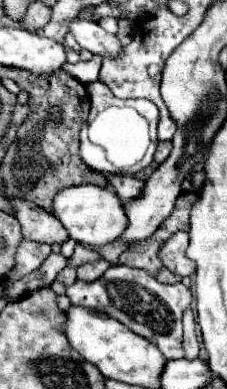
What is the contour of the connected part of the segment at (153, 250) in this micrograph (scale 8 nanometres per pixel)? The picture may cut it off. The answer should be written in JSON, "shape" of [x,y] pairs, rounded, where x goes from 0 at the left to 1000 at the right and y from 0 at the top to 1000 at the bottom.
{"shape":[[[714,581],[670,612],[652,612],[652,622],[626,622],[626,627],[590,627],[590,632],[564,632],[537,658],[520,663],[511,679],[546,679],[546,684],[581,684],[581,689],[634,689],[652,704],[670,704],[696,725],[722,725],[722,730],[767,730],[784,725],[793,715],[767,710],[767,704],[740,704],[740,710],[696,710],[714,694],[722,694],[722,679],[705,674],[696,653],[705,653],[705,632],[722,632],[722,622],[749,612],[749,591],[731,581]]]}

